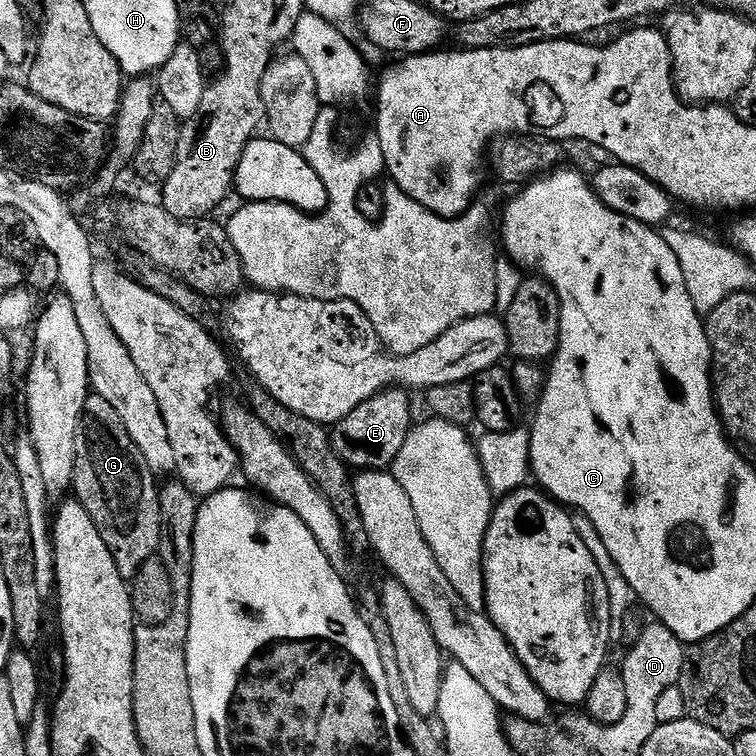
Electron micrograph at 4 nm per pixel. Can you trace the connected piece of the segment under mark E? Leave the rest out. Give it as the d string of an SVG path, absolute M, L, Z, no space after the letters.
M388 388L362 406L350 410L350 414L346 414L346 418L342 418L330 432L340 461L352 470L384 470L391 467L414 427L409 396L405 389Z

